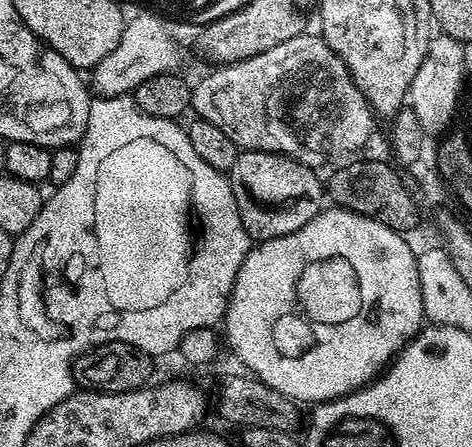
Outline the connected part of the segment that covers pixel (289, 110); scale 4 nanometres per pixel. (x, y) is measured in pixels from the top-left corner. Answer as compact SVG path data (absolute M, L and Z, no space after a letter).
M305 31L294 39L286 39L286 43L278 43L278 47L262 51L262 55L213 68L213 73L192 85L191 112L199 120L214 123L214 127L226 131L234 139L237 150L281 153L303 165L320 167L327 157L340 157L362 148L378 123L373 109L355 85L344 60L324 42L323 36L311 37L310 33Z

